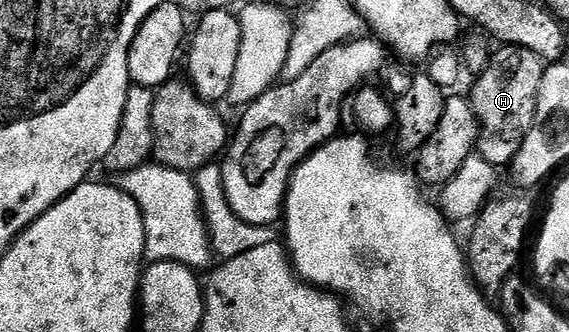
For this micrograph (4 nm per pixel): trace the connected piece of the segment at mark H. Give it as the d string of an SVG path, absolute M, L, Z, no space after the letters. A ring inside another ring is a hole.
M506 45L498 49L496 55L494 52L490 56L486 69L478 72L476 79L479 80L469 92L469 98L479 122L477 153L497 169L503 169L513 163L526 135L537 123L535 115L540 114L538 89L545 64L529 49Z

